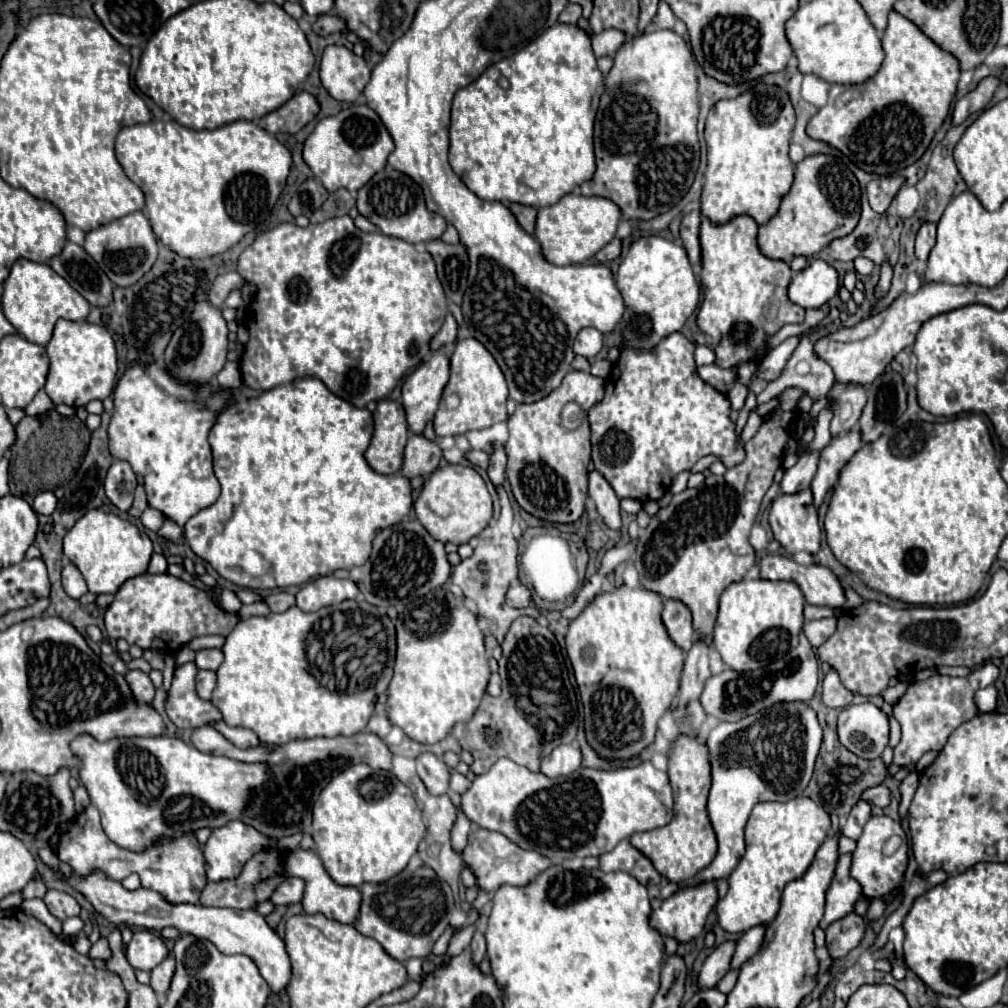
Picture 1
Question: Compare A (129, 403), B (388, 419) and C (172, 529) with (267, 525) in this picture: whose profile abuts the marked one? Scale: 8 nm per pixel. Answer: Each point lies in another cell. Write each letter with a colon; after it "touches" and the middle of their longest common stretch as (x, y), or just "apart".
A: touches (212, 468)
B: touches (367, 447)
C: touches (182, 536)

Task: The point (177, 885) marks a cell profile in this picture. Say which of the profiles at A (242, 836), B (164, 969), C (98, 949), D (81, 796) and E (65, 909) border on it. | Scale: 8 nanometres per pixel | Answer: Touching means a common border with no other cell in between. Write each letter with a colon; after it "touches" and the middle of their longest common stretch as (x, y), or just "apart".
A: touches (204, 865)
B: apart
C: apart
D: touches (85, 809)
E: apart

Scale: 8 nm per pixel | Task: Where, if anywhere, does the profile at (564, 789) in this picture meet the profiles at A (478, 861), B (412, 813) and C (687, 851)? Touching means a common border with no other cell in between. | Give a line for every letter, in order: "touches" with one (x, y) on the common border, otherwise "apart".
A: touches (515, 844)
B: apart
C: touches (666, 824)

